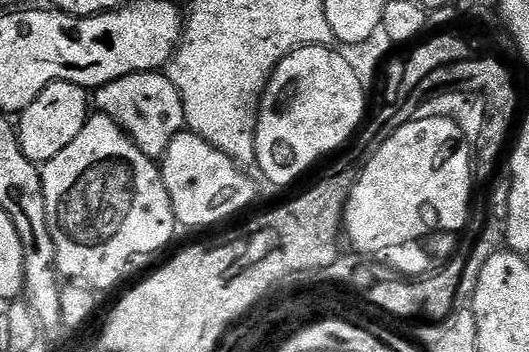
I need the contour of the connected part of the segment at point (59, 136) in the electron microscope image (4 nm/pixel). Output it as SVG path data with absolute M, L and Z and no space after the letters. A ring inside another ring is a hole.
M55 81L47 85L34 99L34 103L30 103L30 107L26 107L18 114L16 134L26 159L37 163L54 159L54 155L58 155L58 151L62 151L64 148L70 147L70 143L74 143L78 131L82 131L89 116L89 90L82 88L81 85L65 81Z

